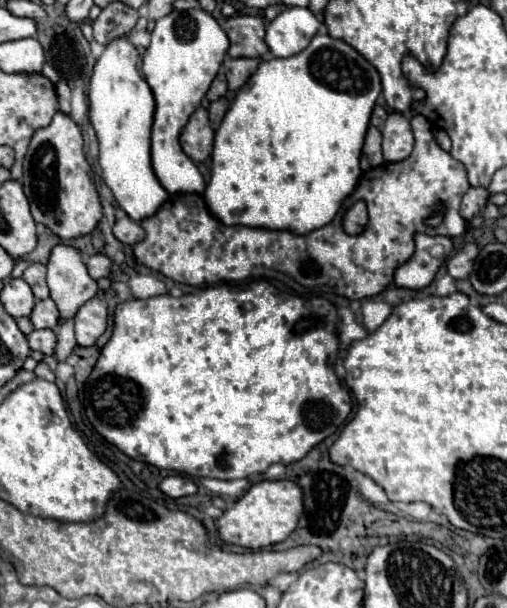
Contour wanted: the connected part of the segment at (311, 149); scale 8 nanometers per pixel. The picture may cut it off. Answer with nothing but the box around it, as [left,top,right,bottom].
[204,34,382,236]

